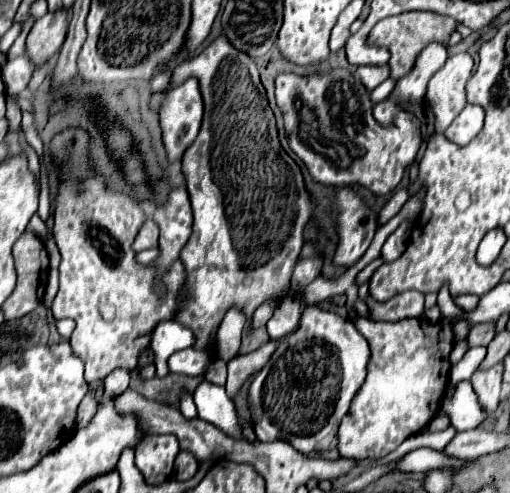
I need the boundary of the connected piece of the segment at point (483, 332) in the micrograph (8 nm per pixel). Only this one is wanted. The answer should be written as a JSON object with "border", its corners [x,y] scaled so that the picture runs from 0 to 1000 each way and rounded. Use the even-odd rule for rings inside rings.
{"border":[[[937,655],[922,667],[914,692],[918,704],[933,704],[933,700],[957,700],[969,688],[969,655]]]}

